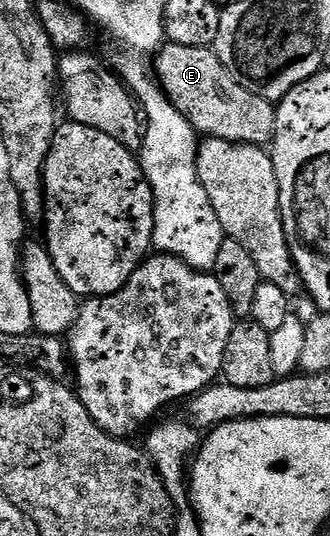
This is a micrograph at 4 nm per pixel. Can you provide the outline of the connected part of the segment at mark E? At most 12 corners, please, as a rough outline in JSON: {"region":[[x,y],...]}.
{"region":[[164,44],[154,76],[196,134],[270,146],[272,102],[214,48]]}

